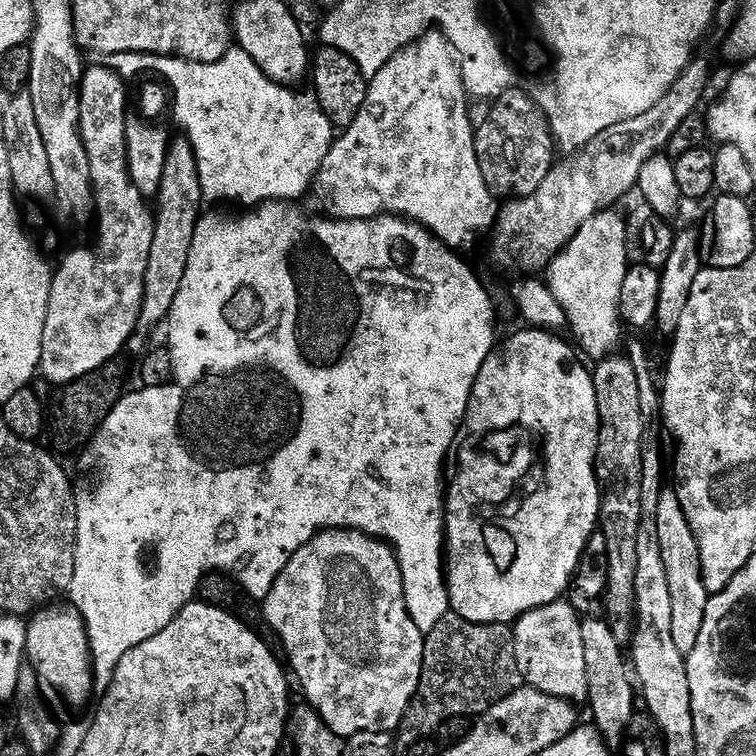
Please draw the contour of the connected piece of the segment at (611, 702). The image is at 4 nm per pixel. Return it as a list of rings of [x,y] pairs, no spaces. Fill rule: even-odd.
[[[588,618],[582,623],[582,647],[586,653],[586,682],[588,683],[587,707],[592,707],[591,723],[600,731],[609,745],[619,745],[628,730],[638,696],[632,693],[633,677],[626,663],[626,652],[620,649],[620,640],[604,618]]]

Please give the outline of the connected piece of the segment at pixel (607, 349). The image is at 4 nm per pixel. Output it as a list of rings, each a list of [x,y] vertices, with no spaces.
[[[616,210],[597,212],[584,225],[584,228],[578,230],[576,236],[564,248],[561,248],[560,253],[554,257],[546,269],[546,283],[564,308],[564,313],[568,315],[567,325],[576,334],[575,343],[579,351],[592,362],[603,360],[605,356],[611,356],[617,351],[616,343],[620,340],[620,328],[622,329],[620,319],[622,282],[626,282],[626,274],[630,267],[626,250],[628,226],[623,215],[619,216],[618,213],[612,211]]]

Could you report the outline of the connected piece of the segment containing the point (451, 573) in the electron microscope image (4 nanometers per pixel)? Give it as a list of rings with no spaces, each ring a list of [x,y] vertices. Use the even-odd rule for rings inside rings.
[[[529,327],[524,331],[528,332],[514,333],[505,344],[503,342],[497,343],[486,358],[486,362],[482,362],[482,370],[478,370],[476,385],[470,394],[468,409],[460,424],[460,434],[454,445],[456,473],[453,476],[451,473],[446,484],[444,527],[446,529],[448,602],[451,611],[472,623],[511,625],[530,610],[541,608],[561,599],[567,593],[568,585],[572,583],[572,576],[582,558],[586,542],[590,542],[590,538],[598,530],[600,522],[602,485],[596,476],[596,451],[600,437],[600,419],[598,418],[598,402],[594,394],[594,382],[589,365],[581,359],[577,349],[571,343],[568,345],[566,341],[556,337],[559,335],[534,327]]]

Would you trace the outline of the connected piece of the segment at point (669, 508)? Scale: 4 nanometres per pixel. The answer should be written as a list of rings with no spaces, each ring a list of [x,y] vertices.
[[[664,486],[658,498],[658,535],[662,548],[662,561],[666,568],[667,585],[671,595],[671,637],[678,650],[687,653],[694,650],[698,642],[698,633],[702,631],[702,622],[706,619],[706,606],[710,593],[706,590],[706,582],[702,574],[702,558],[698,550],[698,538],[694,538],[694,530],[690,530],[690,522],[686,522],[686,514],[682,510],[682,502],[678,498],[675,487]]]

